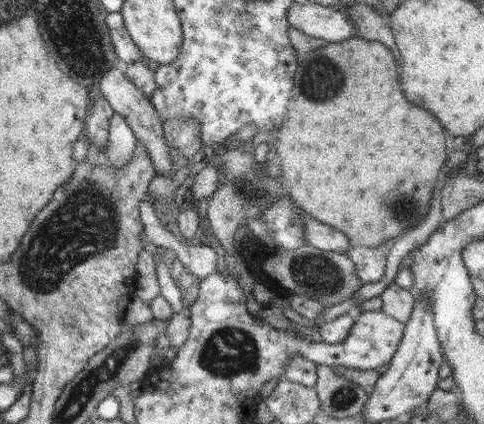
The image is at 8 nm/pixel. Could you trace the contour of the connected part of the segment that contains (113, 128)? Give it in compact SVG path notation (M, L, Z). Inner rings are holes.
M116 112L111 117L107 141L103 155L108 164L123 168L134 156L136 139L127 121Z

